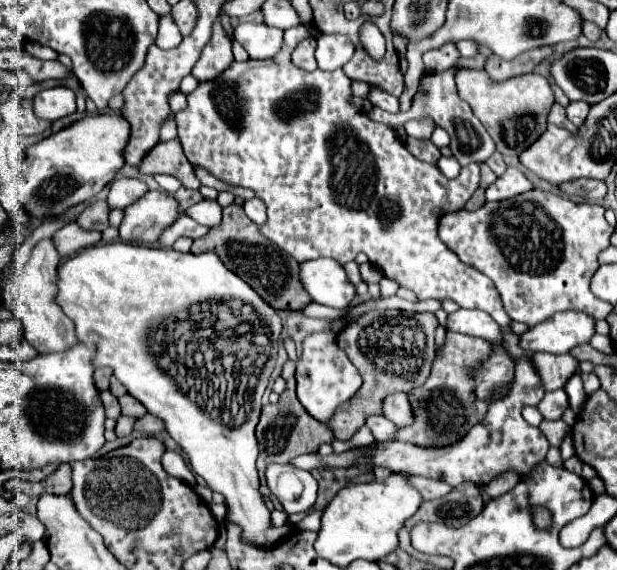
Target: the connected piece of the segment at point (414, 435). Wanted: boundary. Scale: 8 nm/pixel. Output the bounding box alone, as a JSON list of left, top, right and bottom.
[396,331,512,447]

